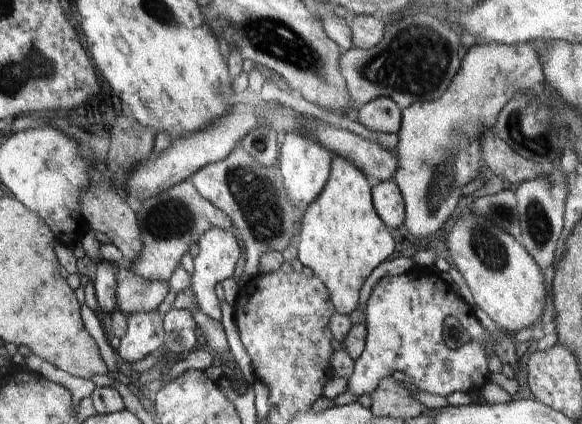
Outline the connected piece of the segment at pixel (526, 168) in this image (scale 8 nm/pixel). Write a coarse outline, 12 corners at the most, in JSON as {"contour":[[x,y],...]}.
{"contour":[[495,131],[481,134],[483,164],[514,184],[548,173]]}

